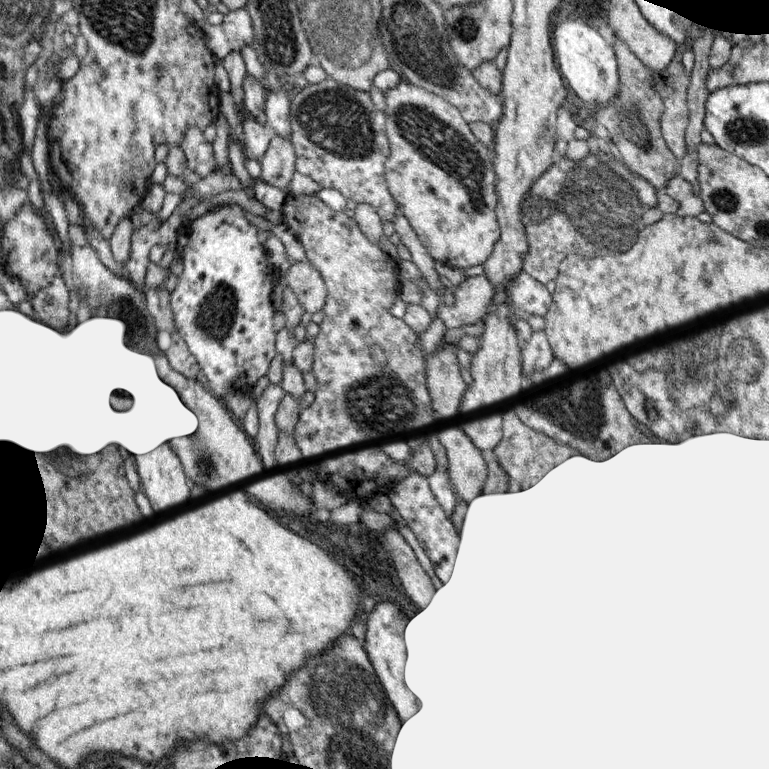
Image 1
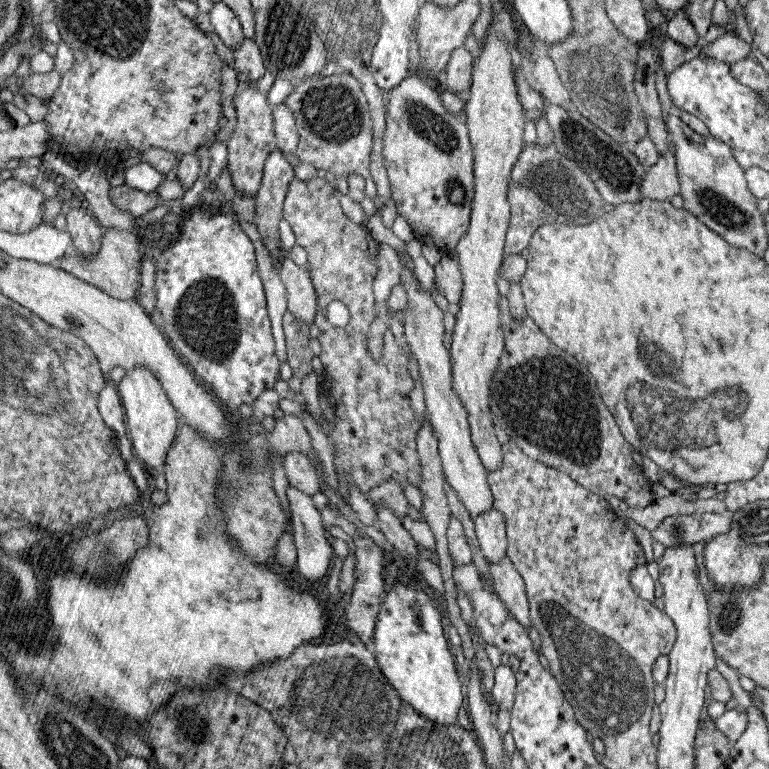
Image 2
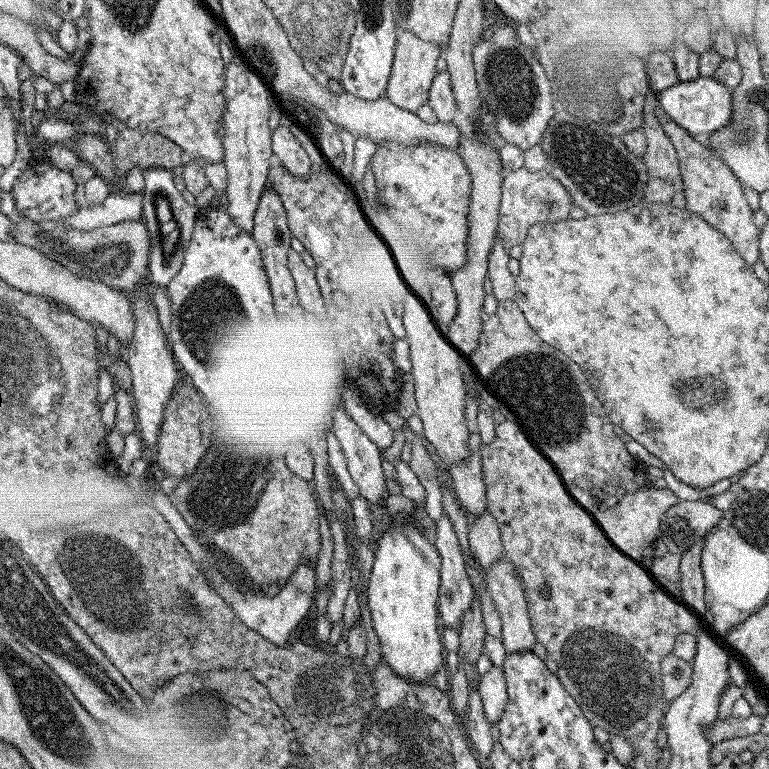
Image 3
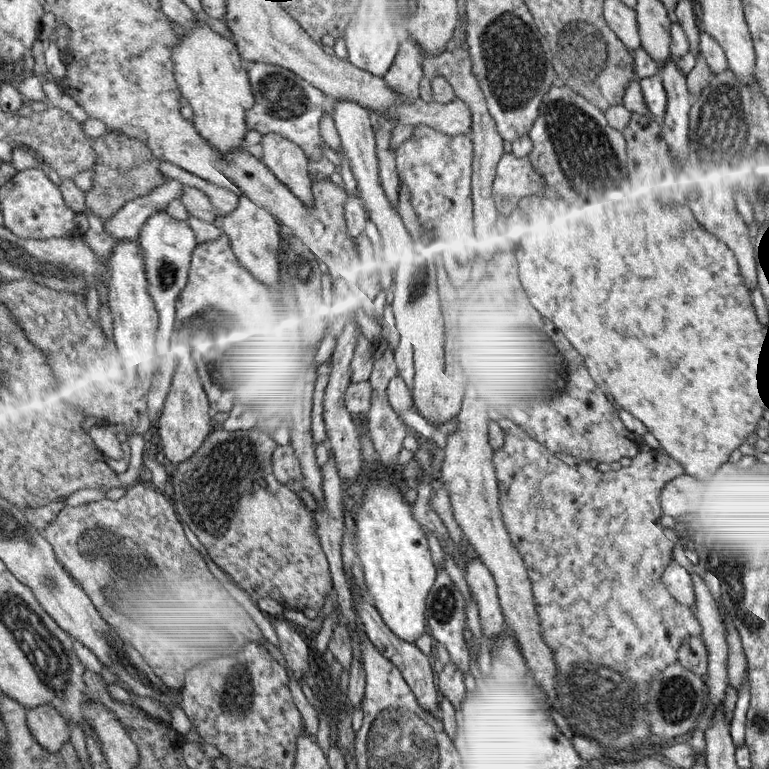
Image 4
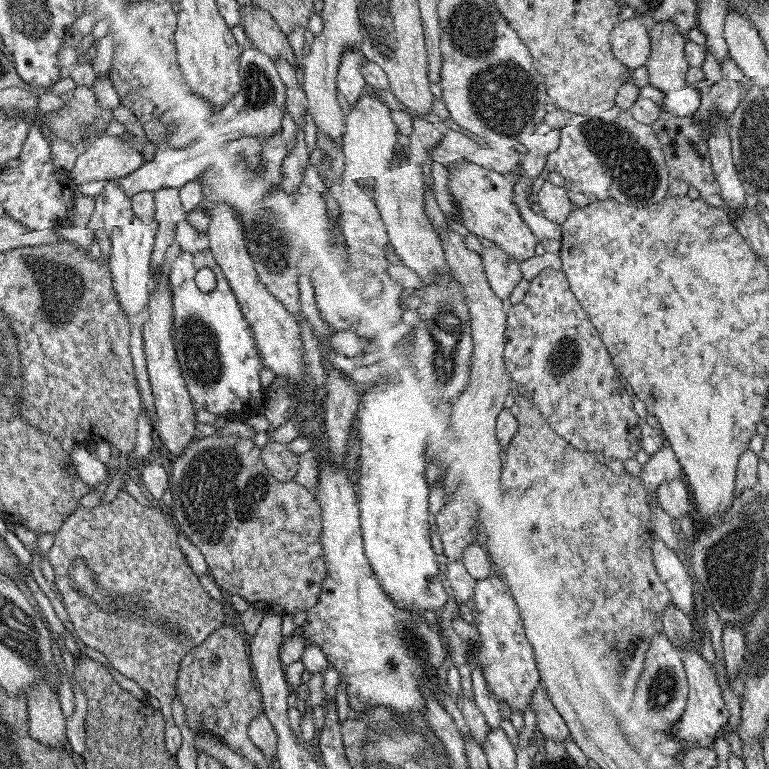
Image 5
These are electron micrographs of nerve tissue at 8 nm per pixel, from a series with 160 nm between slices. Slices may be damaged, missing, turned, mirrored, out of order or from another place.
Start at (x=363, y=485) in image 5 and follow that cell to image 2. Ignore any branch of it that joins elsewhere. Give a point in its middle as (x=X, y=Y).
(x=413, y=655)

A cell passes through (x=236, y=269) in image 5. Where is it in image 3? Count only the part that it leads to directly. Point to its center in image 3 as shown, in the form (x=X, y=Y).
(x=247, y=143)

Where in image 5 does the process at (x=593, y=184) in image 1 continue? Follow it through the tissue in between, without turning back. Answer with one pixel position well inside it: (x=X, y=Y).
(x=554, y=201)

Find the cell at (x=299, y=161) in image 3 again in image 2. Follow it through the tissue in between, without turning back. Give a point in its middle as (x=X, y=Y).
(x=287, y=138)

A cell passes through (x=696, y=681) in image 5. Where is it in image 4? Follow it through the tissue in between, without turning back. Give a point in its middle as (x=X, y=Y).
(x=720, y=748)

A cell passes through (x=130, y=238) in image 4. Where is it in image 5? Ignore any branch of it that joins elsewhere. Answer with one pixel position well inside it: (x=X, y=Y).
(x=257, y=109)

